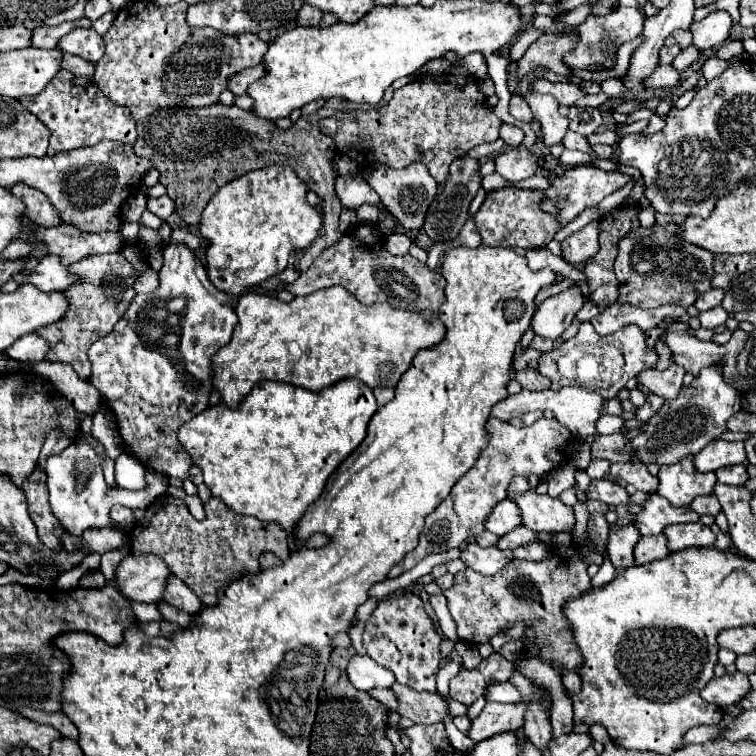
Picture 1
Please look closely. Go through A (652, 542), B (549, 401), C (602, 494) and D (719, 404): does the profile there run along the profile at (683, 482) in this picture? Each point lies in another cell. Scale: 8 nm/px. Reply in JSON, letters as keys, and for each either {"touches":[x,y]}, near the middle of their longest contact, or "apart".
{"A":"apart","B":"apart","C":"apart","D":{"touches":[677,461]}}

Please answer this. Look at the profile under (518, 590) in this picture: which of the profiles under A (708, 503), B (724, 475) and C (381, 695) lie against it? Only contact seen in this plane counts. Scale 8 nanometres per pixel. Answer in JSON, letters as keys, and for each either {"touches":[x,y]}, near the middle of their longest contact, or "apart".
{"A":"apart","B":"apart","C":"apart"}

